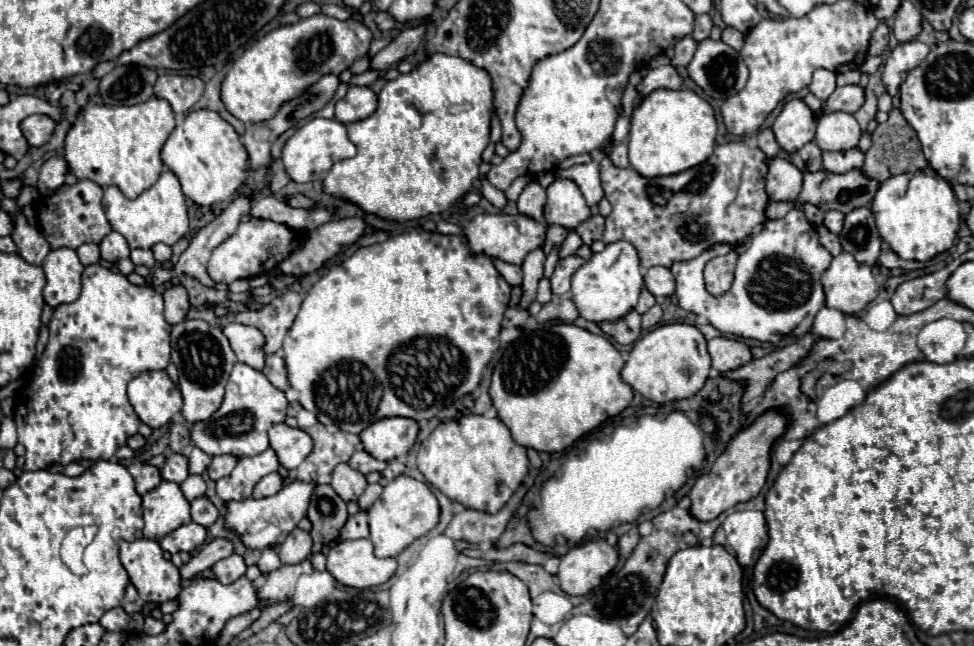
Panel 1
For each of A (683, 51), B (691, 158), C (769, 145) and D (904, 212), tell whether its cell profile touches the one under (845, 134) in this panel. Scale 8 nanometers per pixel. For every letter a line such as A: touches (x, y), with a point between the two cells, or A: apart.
A: apart
B: apart
C: apart
D: apart

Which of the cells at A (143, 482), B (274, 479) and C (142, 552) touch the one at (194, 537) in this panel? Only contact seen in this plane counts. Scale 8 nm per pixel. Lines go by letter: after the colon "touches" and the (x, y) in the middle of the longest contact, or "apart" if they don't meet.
A: apart
B: apart
C: touches (160, 546)

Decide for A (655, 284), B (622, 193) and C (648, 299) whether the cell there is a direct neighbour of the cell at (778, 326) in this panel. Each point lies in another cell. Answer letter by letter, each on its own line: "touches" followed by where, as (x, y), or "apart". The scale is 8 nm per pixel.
A: touches (674, 280)
B: touches (715, 258)
C: apart

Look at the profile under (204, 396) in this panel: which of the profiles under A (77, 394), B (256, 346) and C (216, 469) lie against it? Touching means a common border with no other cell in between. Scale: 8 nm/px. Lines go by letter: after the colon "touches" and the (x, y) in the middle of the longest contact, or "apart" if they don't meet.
A: touches (170, 343)
B: touches (229, 344)
C: apart

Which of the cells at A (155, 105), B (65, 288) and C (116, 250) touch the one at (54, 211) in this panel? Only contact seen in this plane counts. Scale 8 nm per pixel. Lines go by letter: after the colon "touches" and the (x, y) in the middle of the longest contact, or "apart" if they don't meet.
A: touches (92, 181)
B: touches (63, 247)
C: touches (104, 237)

